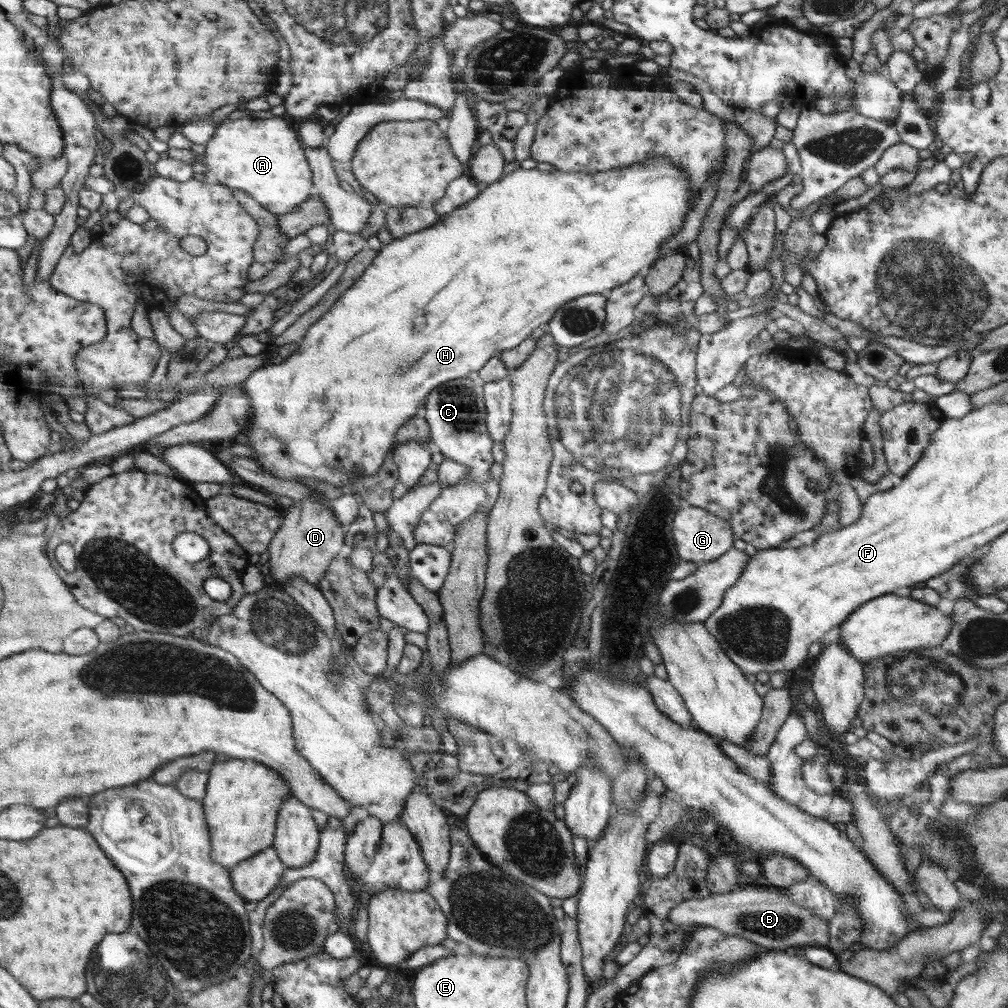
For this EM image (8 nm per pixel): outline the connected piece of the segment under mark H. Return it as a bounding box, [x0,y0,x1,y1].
[240,154,697,493]

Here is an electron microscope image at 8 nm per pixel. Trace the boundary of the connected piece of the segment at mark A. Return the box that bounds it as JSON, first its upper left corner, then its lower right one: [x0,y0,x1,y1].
[200,116,312,215]

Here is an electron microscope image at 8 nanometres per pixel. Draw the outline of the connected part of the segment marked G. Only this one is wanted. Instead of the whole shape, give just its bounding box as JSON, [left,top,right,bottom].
[672,506,734,564]

